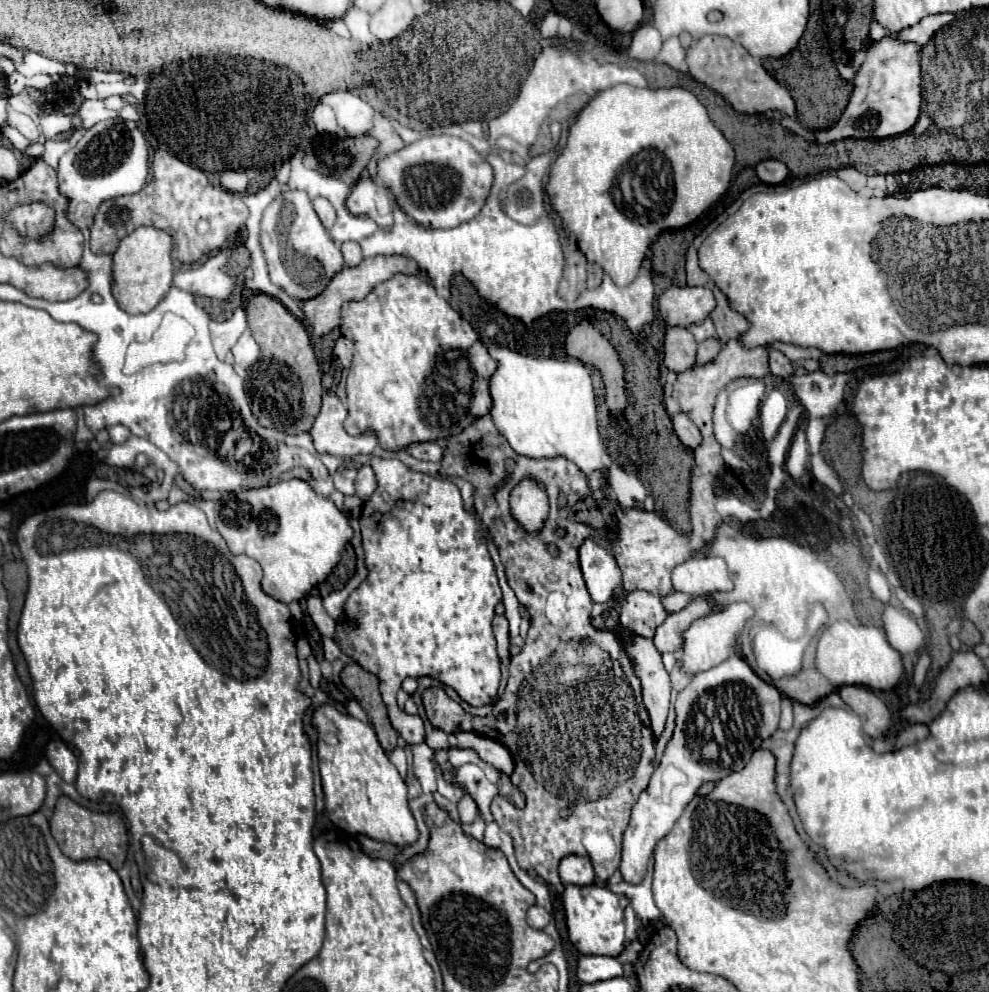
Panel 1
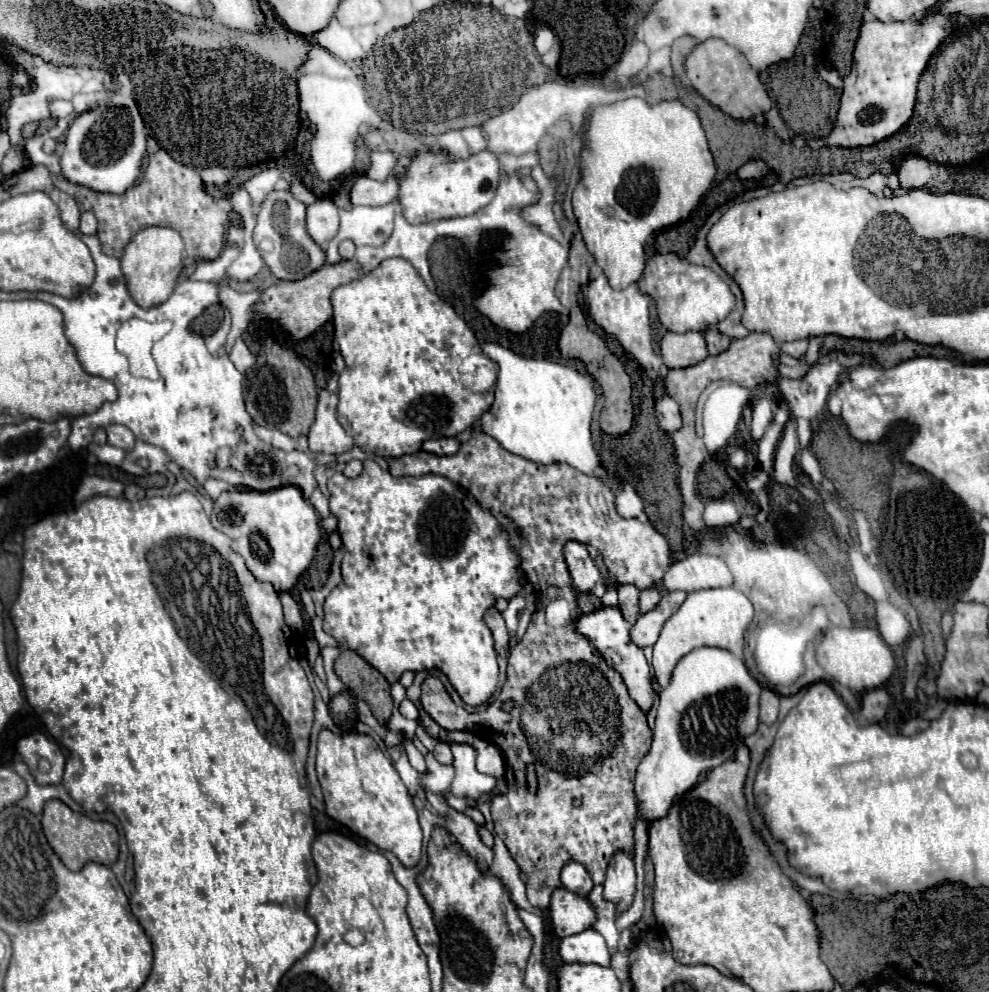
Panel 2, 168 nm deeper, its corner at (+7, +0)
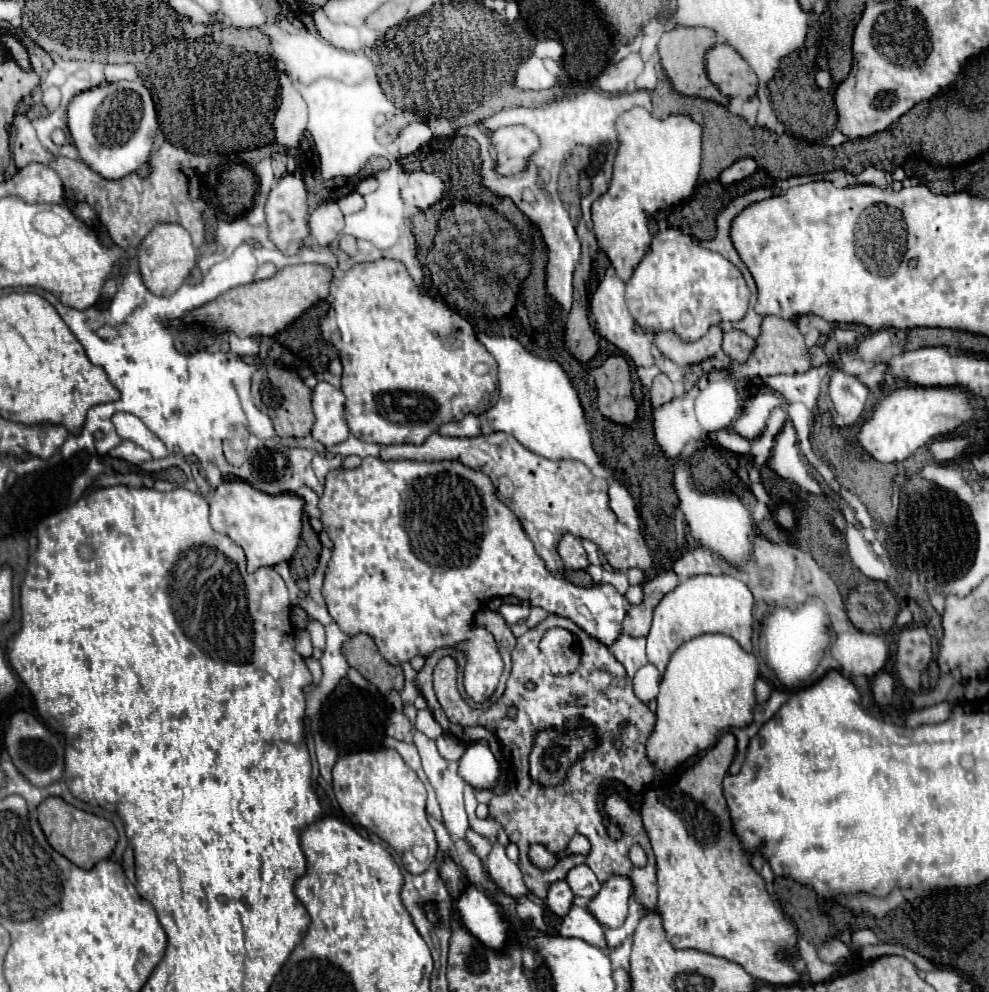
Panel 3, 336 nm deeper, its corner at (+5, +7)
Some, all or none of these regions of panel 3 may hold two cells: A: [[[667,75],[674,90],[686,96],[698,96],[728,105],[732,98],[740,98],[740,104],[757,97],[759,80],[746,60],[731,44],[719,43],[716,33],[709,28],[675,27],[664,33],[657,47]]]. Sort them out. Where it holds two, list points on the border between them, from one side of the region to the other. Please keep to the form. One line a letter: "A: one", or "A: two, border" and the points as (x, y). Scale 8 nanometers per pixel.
A: two, border (717, 42), (705, 52), (704, 71), (706, 77), (729, 100)

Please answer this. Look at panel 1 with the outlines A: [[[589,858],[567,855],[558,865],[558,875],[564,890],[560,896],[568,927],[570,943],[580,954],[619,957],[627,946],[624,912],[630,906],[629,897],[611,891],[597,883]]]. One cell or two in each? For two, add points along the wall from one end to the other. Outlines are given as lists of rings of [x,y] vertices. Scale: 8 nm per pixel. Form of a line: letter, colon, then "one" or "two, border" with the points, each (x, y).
A: two, border (596, 882), (593, 881), (583, 886), (571, 883), (564, 886)

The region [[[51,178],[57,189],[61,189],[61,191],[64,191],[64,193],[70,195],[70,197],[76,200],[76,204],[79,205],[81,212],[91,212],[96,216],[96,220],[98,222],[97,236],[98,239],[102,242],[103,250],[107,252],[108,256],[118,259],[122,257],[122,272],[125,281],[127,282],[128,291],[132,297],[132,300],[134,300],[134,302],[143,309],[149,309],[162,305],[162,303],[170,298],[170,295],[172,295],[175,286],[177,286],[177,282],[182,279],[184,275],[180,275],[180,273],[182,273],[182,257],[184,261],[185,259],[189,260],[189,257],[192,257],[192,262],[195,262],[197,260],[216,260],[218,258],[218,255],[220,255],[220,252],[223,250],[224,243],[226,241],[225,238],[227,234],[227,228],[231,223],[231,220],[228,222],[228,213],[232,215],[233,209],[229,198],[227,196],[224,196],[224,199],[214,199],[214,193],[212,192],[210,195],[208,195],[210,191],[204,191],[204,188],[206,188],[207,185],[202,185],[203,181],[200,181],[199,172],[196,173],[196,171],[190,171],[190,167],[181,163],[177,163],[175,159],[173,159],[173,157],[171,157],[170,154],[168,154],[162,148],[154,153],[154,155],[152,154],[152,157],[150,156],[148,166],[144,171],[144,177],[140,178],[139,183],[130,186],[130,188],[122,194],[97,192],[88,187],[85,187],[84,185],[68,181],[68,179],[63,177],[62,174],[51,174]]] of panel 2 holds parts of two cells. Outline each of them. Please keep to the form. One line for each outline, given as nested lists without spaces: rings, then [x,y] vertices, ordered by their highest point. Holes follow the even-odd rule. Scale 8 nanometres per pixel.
[[[162,148],[150,156],[139,183],[122,194],[97,192],[68,181],[62,174],[51,174],[51,178],[57,189],[76,200],[81,212],[91,212],[96,216],[97,236],[108,256],[120,259],[128,242],[148,226],[170,227],[179,231],[185,241],[186,259],[192,257],[192,262],[216,260],[223,250],[231,223],[231,220],[228,222],[228,213],[232,215],[233,209],[229,198],[214,199],[212,192],[208,195],[210,191],[204,191],[207,185],[202,185],[199,172],[177,163]]]
[[[148,226],[138,232],[137,235],[128,242],[122,254],[122,272],[127,282],[128,291],[135,303],[143,309],[149,309],[162,305],[170,295],[172,295],[177,282],[182,279],[182,257],[185,261],[185,241],[179,231],[170,227]]]

